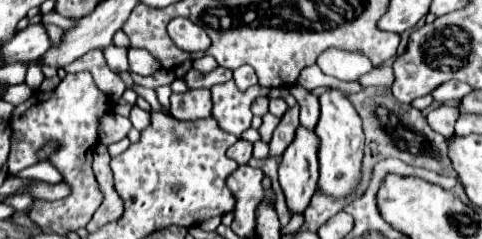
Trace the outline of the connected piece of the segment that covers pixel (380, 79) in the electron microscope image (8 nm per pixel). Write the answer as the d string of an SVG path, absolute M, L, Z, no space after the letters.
M387 67L387 69L373 69L371 73L363 75L359 79L359 83L363 87L367 87L367 85L391 85L393 83L393 71L391 71L391 67Z

